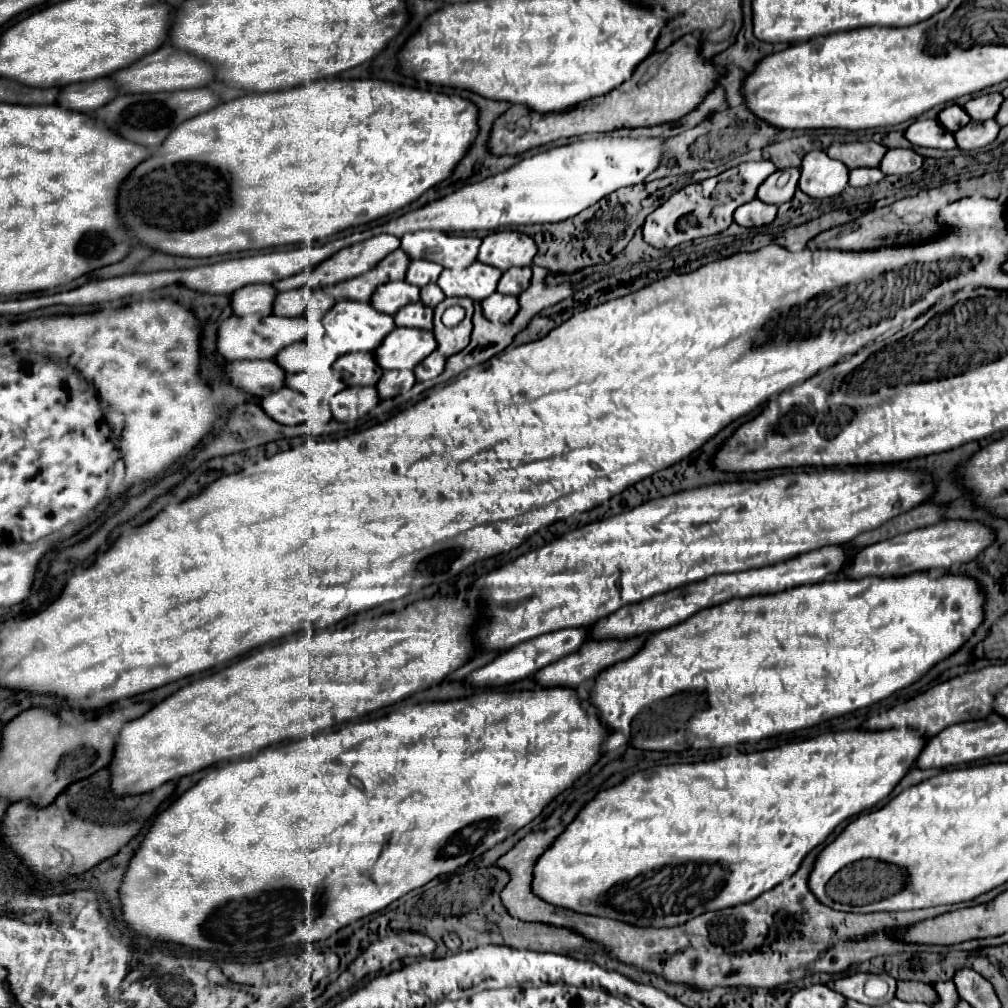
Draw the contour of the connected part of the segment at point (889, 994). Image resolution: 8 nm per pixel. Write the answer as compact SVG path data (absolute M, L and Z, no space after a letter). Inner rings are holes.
M854 973L854 975L848 975L848 977L832 979L826 985L830 989L834 989L836 993L844 995L846 999L854 999L854 1001L860 1001L860 1003L866 1003L866 1005L882 1005L882 1003L888 1003L890 999L894 999L896 981L892 977L886 975L886 995L884 997L868 997L866 995L866 977L870 979L874 975L870 975L870 973Z

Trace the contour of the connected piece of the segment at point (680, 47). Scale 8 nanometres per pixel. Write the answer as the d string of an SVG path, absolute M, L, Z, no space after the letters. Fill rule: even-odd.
M690 33L674 41L668 49L644 59L634 75L616 87L614 91L578 103L574 109L560 113L534 113L528 107L512 105L504 115L500 115L488 137L488 151L496 157L500 155L520 155L532 147L544 145L558 137L576 137L584 133L606 133L622 127L654 127L662 123L674 123L690 113L710 89L714 89L716 79L724 73L700 57L700 35Z

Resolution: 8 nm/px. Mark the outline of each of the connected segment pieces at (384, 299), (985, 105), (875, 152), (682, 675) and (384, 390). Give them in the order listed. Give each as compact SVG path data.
M406 281L386 283L386 285L378 287L378 291L374 291L374 295L370 297L370 303L382 313L396 315L396 311L402 309L404 305L420 301L418 293L420 293L420 289Z
M986 93L986 95L970 99L964 105L964 109L974 121L986 121L986 119L994 119L1002 101L1004 101L1004 97L1000 93Z
M874 141L868 143L832 143L826 151L832 159L838 159L846 163L848 169L858 169L858 167L878 167L886 147Z
M914 573L906 577L890 577L890 579L878 579L878 577L864 577L858 581L850 579L834 579L824 581L816 585L802 585L794 587L790 591L774 593L774 595L756 595L750 599L732 599L730 603L722 603L718 607L710 607L706 611L698 611L698 615L692 615L686 619L686 623L678 623L670 629L658 631L646 639L646 647L638 651L638 655L614 663L610 671L602 671L602 675L596 675L590 703L598 709L602 723L606 723L606 729L620 731L628 737L628 743L636 749L644 751L684 751L684 749L718 749L728 747L736 743L748 743L748 741L760 741L768 737L776 737L782 733L792 733L798 729L820 725L822 721L852 713L856 709L874 705L886 697L890 697L894 691L912 685L918 681L930 667L934 667L938 661L952 655L966 639L970 639L976 631L976 627L982 623L984 597L978 591L978 583L974 579L964 579L962 575L940 575L938 579L930 579L928 573Z
M386 371L386 375L382 375L382 379L378 381L378 395L380 399L390 399L394 397L400 389L410 389L412 387L412 373L406 371Z

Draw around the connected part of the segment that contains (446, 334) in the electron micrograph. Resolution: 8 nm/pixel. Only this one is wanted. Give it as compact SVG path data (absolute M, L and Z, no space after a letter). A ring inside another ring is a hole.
M452 297L452 299L444 299L438 307L434 307L434 339L438 339L438 351L442 351L442 355L454 355L458 351L462 351L468 343L470 343L470 333L472 333L472 311L474 311L474 301L466 299L466 297ZM448 305L460 305L466 309L466 317L462 319L460 325L456 327L446 327L440 317L442 311Z

